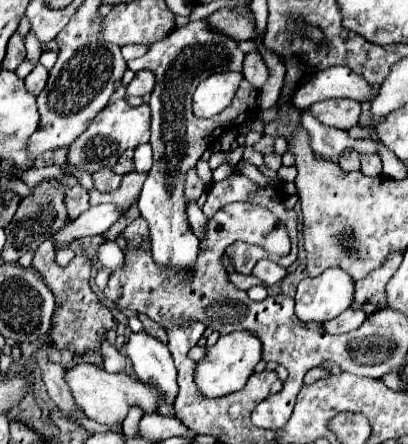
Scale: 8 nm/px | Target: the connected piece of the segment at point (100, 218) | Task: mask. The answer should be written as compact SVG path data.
M99 204L83 212L77 220L67 222L67 226L53 234L53 242L73 242L73 238L81 236L95 236L105 234L121 216L125 216L119 206L111 204Z

